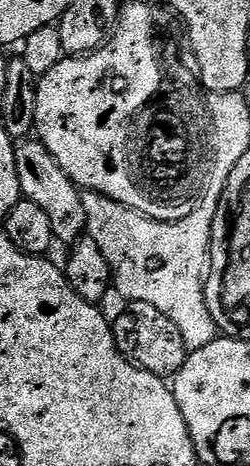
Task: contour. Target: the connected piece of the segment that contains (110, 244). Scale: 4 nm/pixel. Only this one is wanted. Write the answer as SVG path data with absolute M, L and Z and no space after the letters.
M89 191L83 195L86 234L105 253L109 261L112 280L117 281L117 291L131 295L136 303L151 303L153 309L167 312L169 321L177 325L192 350L212 343L220 334L207 304L205 276L211 261L211 226L217 213L219 195L203 195L183 219L163 223L151 220L140 211L113 201L109 197Z

